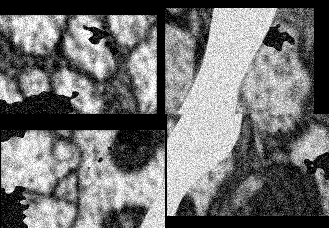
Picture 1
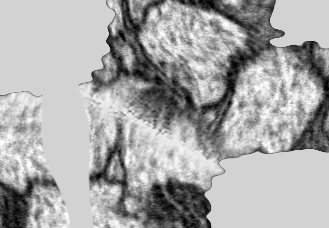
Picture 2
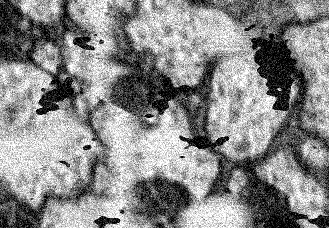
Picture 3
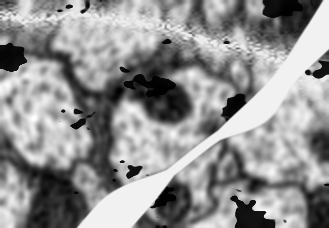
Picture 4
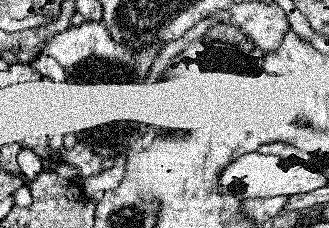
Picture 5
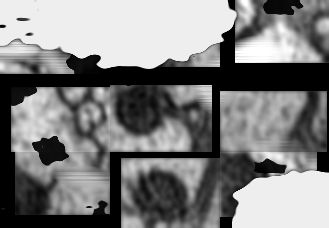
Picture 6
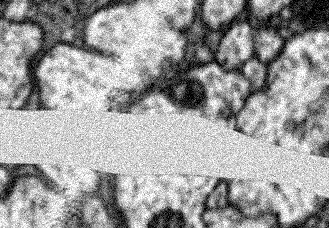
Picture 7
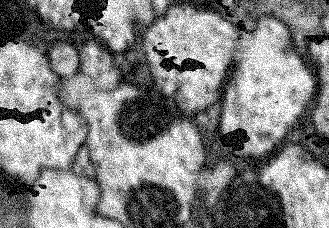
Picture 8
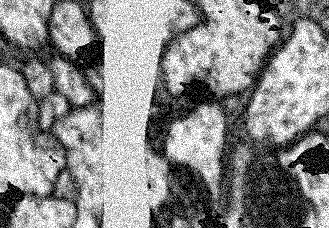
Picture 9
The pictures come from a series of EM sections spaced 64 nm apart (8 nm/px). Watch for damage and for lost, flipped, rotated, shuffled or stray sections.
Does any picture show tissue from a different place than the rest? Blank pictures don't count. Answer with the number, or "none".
5

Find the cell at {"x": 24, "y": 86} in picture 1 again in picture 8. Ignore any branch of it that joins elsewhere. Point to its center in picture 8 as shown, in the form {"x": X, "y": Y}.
{"x": 64, "y": 59}

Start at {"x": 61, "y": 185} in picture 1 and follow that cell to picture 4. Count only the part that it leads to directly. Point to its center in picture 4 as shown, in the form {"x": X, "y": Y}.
{"x": 225, "y": 171}

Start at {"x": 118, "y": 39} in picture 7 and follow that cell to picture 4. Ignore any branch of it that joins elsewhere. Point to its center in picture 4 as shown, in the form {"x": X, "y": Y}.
{"x": 99, "y": 33}

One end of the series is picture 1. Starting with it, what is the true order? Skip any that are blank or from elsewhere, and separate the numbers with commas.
1, 8, 9, 6, 2, 3, 7, 4

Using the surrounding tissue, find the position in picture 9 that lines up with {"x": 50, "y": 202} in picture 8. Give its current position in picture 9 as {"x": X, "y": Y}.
{"x": 28, "y": 225}

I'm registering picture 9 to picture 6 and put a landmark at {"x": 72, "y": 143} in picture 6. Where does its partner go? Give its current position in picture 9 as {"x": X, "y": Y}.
{"x": 29, "y": 141}

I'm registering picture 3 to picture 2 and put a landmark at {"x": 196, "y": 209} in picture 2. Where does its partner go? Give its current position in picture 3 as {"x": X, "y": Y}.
{"x": 179, "y": 204}

